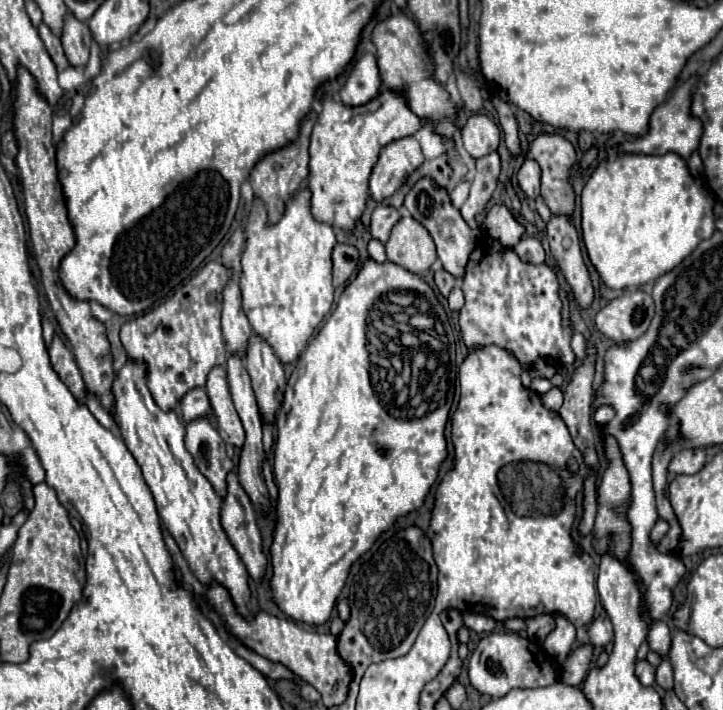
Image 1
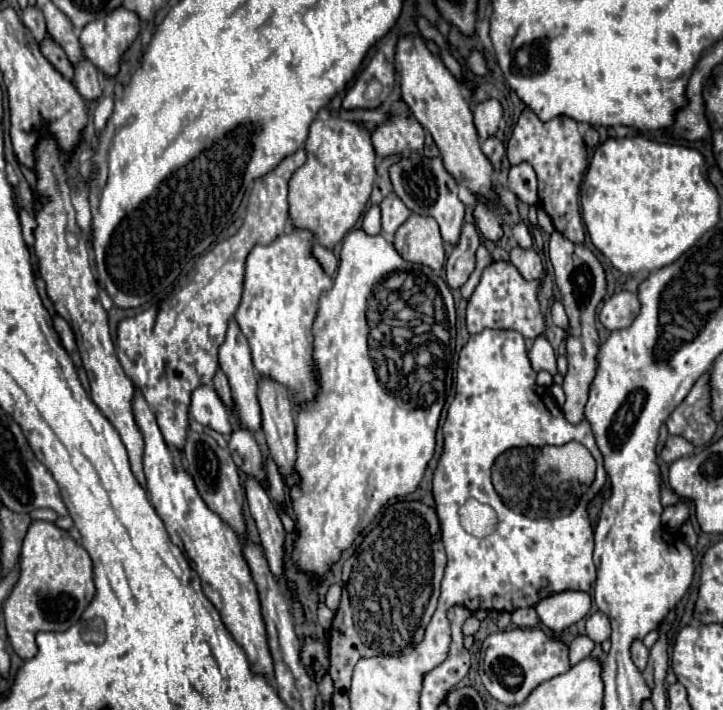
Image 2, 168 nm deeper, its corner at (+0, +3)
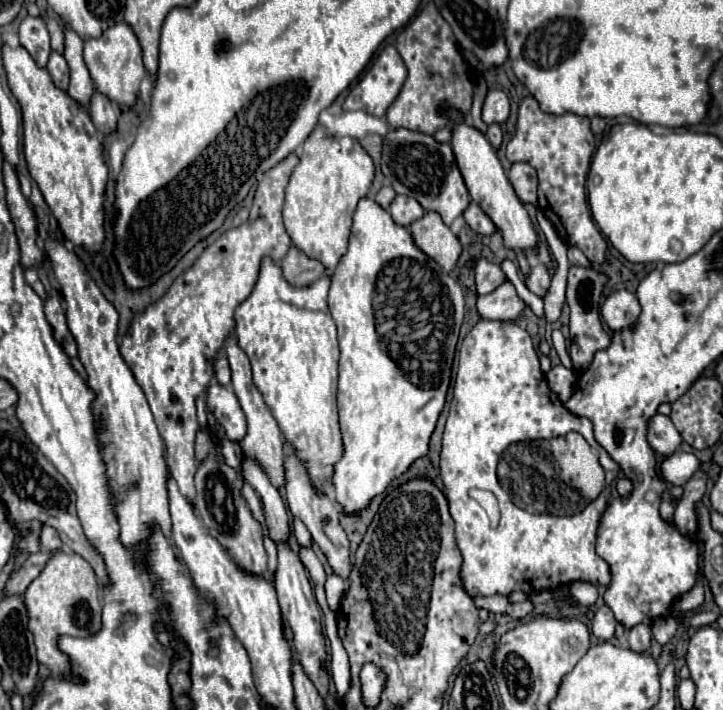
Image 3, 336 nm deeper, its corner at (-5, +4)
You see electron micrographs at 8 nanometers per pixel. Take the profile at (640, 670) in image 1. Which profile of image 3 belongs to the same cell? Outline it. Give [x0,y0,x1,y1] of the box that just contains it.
[629,624,651,654]

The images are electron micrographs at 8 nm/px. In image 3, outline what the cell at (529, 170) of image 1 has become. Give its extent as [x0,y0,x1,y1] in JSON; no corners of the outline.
[509,162,537,204]

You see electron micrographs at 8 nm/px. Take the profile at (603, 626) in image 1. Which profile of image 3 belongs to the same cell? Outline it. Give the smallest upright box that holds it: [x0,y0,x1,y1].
[593,606,615,640]

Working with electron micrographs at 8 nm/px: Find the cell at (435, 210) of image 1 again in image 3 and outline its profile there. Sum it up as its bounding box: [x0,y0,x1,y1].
[381,128,469,226]

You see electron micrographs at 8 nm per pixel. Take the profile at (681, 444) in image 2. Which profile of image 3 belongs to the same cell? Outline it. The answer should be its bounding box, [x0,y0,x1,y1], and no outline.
[647,414,683,456]

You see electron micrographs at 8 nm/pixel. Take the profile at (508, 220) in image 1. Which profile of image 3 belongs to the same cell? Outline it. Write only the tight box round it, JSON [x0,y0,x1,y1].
[463,204,497,236]

